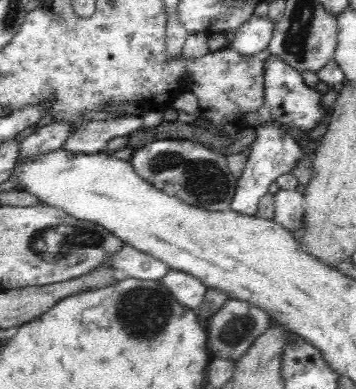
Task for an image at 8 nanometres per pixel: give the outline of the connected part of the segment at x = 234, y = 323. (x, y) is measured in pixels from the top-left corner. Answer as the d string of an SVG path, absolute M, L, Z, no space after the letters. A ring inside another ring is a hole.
M229 300L210 319L207 327L207 350L211 359L233 360L236 362L251 347L251 344L269 327L271 317L261 308L249 302Z

